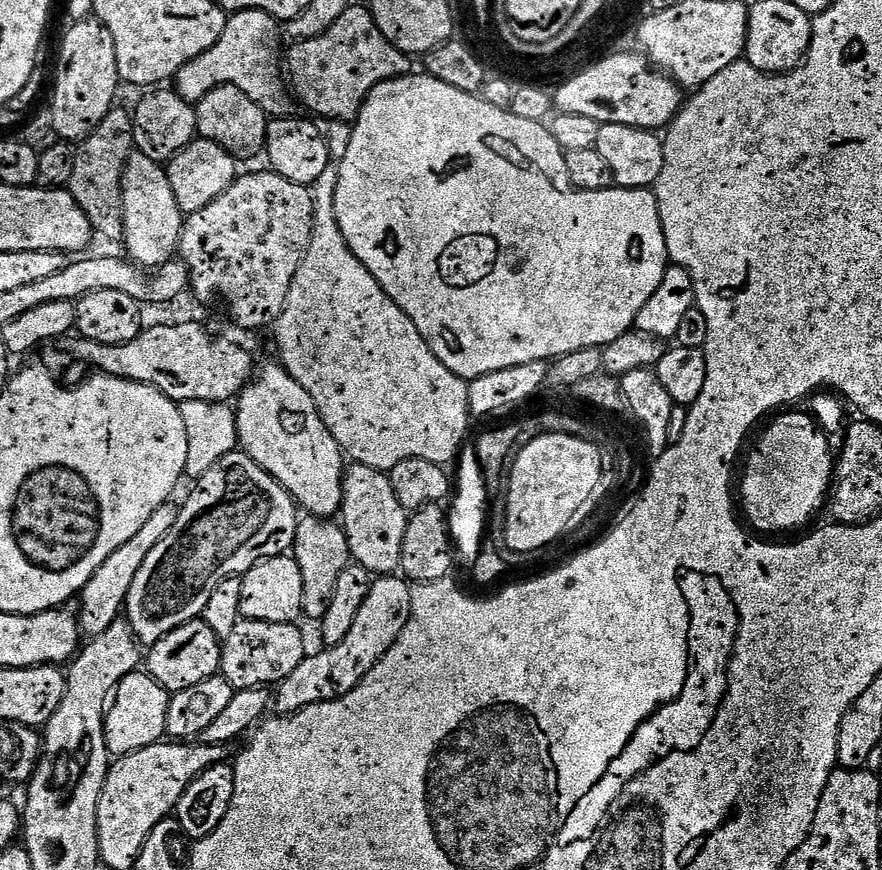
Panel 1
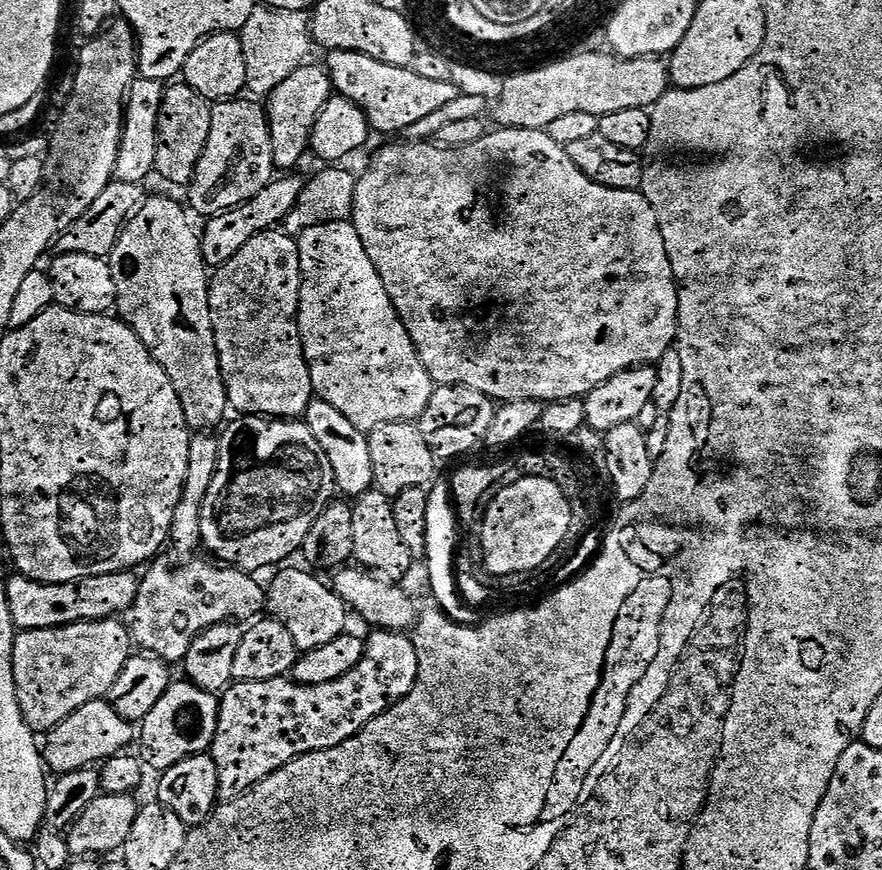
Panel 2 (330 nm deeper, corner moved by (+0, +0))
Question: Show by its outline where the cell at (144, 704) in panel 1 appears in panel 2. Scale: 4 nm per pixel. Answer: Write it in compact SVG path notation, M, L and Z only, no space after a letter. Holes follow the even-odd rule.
M107 699L86 702L76 712L56 725L47 733L48 745L43 745L42 760L53 773L79 772L87 769L87 764L99 765L112 756L119 756L125 751L128 743L133 743L134 728L129 721L122 717L108 705Z

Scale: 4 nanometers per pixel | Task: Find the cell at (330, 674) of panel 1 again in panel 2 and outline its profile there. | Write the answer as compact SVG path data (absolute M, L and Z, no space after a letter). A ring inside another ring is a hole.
M376 630L372 634L372 637L364 640L364 656L354 666L354 670L334 682L306 686L281 678L266 682L236 682L224 689L219 697L218 726L210 749L214 766L218 768L218 796L221 801L235 800L237 796L249 792L258 782L299 756L346 742L351 736L360 733L374 717L381 716L387 708L391 708L398 697L408 694L416 683L418 662L418 654L411 639L403 631Z

